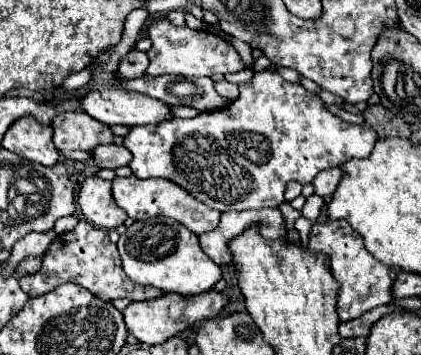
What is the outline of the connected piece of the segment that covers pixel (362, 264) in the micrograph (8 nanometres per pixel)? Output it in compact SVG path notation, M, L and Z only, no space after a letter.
M345 219L337 221L315 221L309 231L309 249L315 253L329 255L329 267L339 283L339 297L337 297L337 313L341 321L357 319L373 307L391 303L393 299L393 283L397 279L397 269L379 263L363 245L363 239L351 229Z

